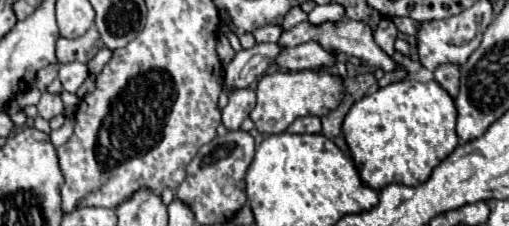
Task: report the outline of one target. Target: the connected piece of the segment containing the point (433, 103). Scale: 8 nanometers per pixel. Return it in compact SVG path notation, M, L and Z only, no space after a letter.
M405 78L355 102L345 116L343 136L365 186L373 190L387 184L419 186L457 148L455 120L453 98L435 80L423 84Z

